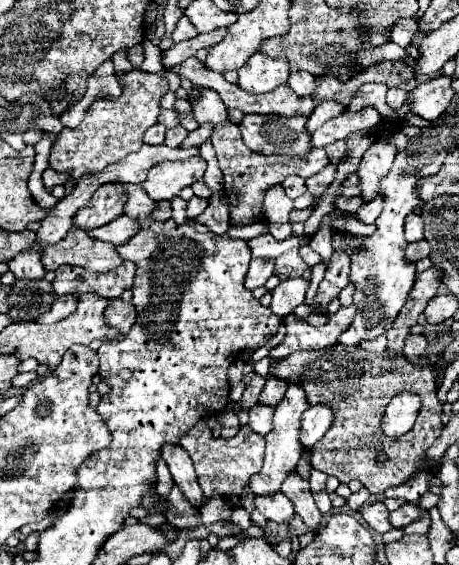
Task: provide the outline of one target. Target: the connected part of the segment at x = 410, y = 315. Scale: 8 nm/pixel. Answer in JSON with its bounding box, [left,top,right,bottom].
[387,267,441,353]

